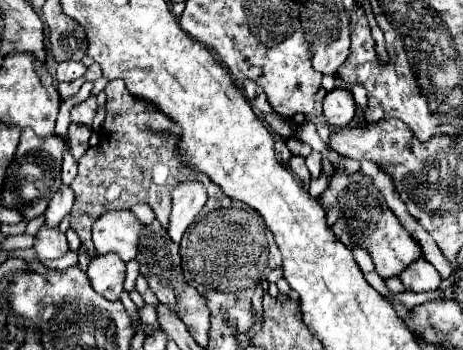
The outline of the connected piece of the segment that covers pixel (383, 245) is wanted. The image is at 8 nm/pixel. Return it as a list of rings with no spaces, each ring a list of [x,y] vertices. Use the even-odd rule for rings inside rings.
[[[342,169],[334,171],[334,177],[326,191],[316,199],[324,211],[328,227],[334,231],[336,239],[346,243],[348,247],[356,245],[368,251],[374,261],[374,267],[382,279],[400,275],[414,259],[422,255],[420,245],[410,237],[410,233],[400,225],[398,217],[386,205],[384,195],[376,189],[372,177],[364,175],[362,171],[346,173]]]

